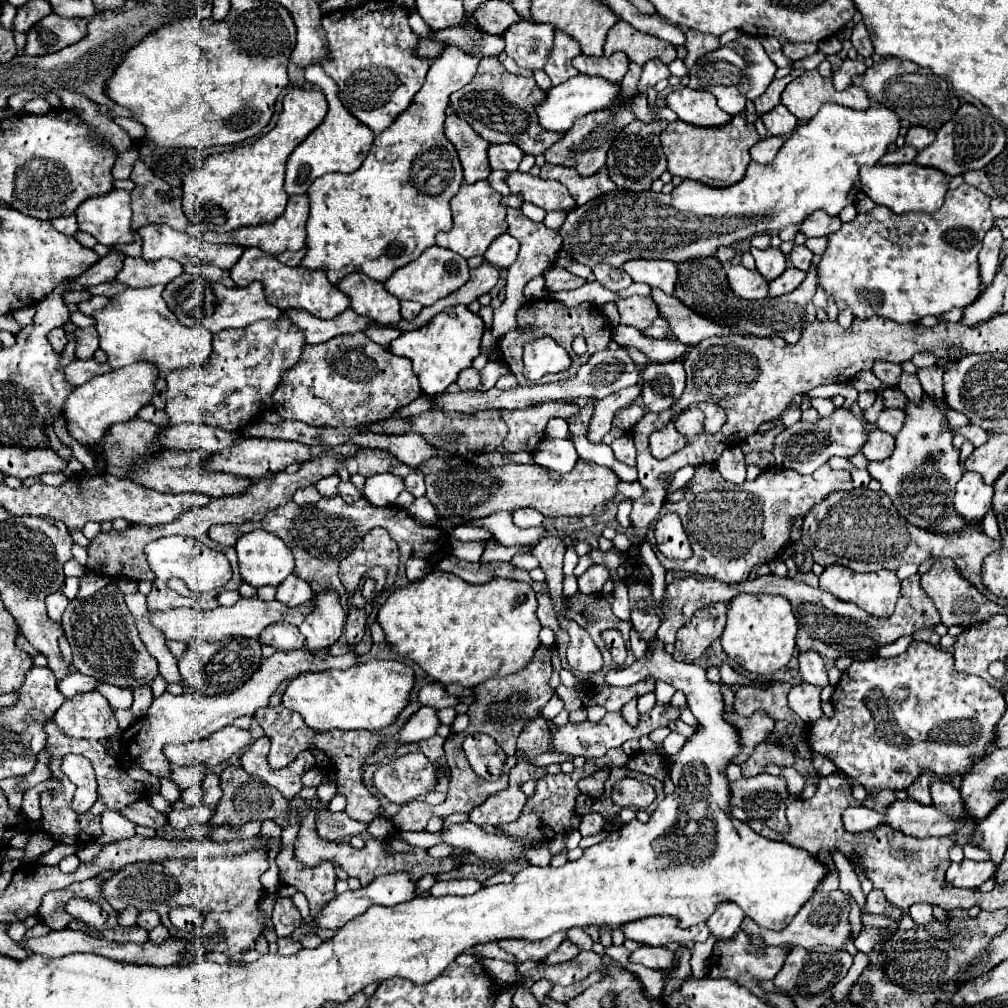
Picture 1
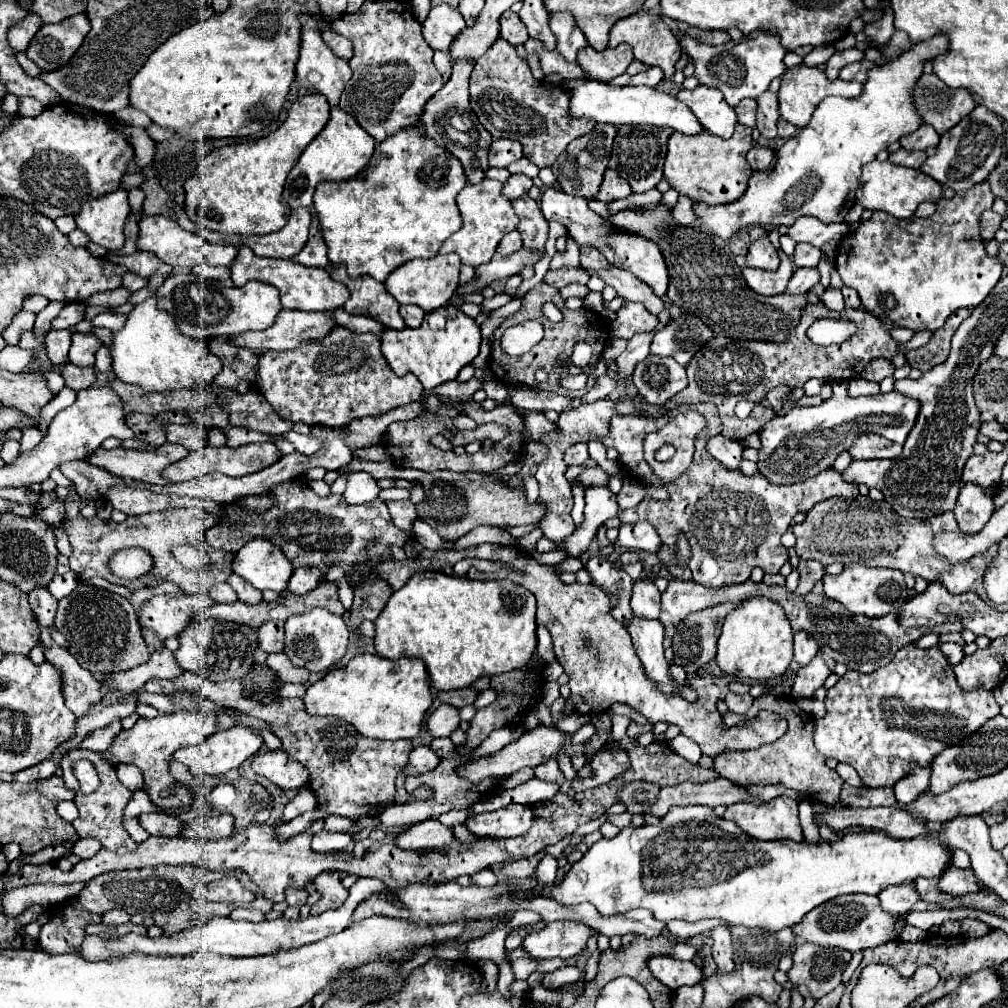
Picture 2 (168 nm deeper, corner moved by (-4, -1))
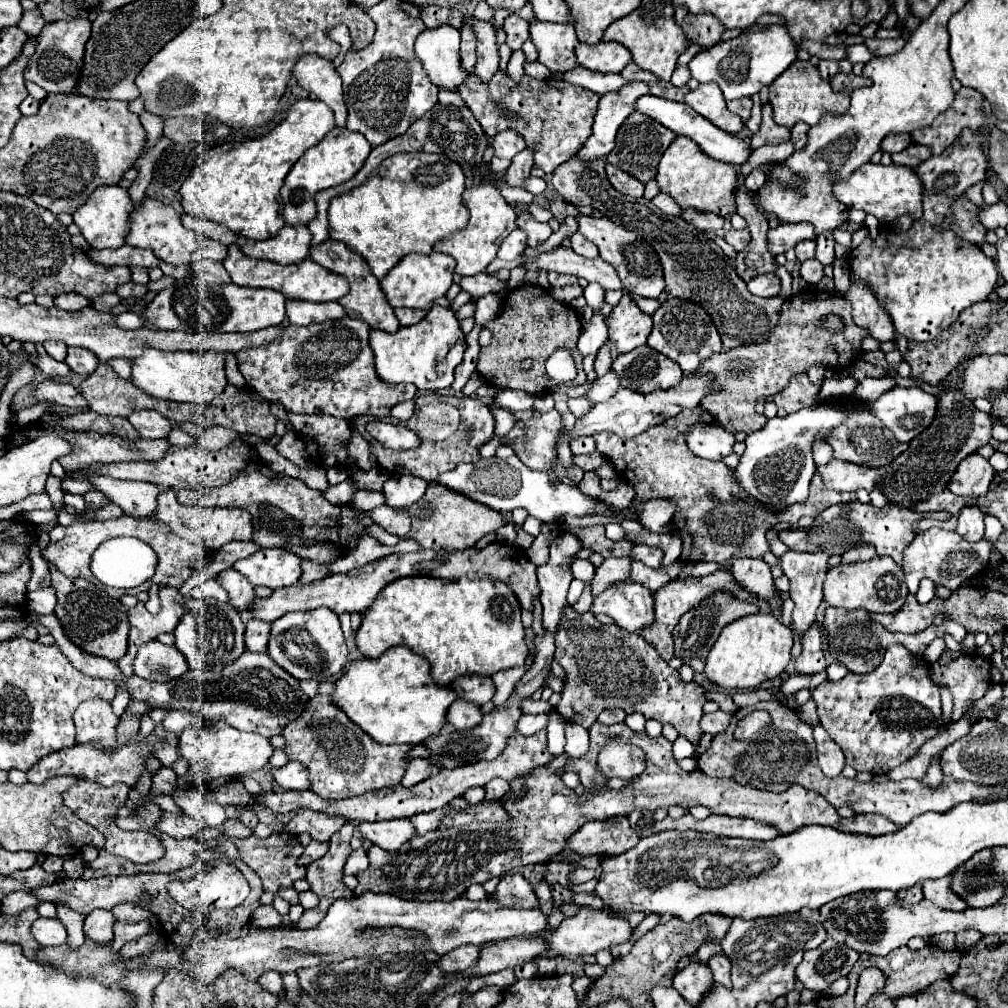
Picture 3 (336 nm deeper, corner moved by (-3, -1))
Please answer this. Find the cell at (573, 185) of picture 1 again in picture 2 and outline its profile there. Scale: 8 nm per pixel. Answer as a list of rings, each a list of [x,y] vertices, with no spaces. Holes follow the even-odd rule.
[[[607,169],[605,179],[603,179],[595,199],[599,199],[599,201],[615,201],[615,199],[625,199],[629,193],[631,193],[629,183],[623,177],[619,177],[615,171]]]

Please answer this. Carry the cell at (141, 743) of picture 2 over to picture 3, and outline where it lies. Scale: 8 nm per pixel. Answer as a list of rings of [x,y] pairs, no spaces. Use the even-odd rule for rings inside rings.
[[[148,735],[142,745],[138,743],[138,739],[134,739],[130,745],[120,745],[118,751],[114,751],[114,755],[102,755],[102,751],[90,751],[90,747],[74,745],[70,749],[56,751],[54,755],[46,755],[46,759],[40,759],[30,771],[26,771],[26,781],[40,785],[50,777],[74,775],[78,779],[92,781],[92,783],[98,783],[102,787],[110,787],[114,783],[126,783],[132,787],[138,781],[138,775],[146,769],[144,767],[144,753],[154,751],[154,741],[156,741],[154,735]]]

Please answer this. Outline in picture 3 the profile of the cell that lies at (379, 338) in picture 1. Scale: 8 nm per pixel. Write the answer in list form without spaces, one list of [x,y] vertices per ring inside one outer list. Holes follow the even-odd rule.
[[[288,299],[286,309],[288,309],[288,321],[294,325],[310,325],[310,323],[322,323],[328,319],[346,317],[338,301],[310,303],[310,301],[300,301],[300,299]]]

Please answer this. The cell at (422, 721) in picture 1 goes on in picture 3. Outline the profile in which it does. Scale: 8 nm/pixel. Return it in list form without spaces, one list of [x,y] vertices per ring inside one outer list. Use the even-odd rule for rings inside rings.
[[[456,699],[448,709],[448,723],[456,729],[472,729],[482,723],[482,711],[480,705]]]

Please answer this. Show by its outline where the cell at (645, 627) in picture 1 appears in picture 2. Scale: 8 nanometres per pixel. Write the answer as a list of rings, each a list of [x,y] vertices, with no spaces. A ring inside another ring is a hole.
[[[653,579],[635,581],[631,609],[641,619],[659,619],[659,591],[653,585]]]

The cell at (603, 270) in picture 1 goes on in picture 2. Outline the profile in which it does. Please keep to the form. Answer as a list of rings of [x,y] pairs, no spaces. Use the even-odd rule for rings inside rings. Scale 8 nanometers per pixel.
[[[581,247],[581,267],[587,271],[601,271],[611,267],[611,263],[595,247]]]

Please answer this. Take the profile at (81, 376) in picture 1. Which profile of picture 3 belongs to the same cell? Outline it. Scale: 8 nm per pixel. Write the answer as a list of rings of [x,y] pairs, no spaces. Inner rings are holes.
[[[40,355],[40,357],[36,359],[36,367],[38,367],[44,375],[48,375],[48,377],[56,377],[56,375],[64,377],[64,375],[68,373],[66,363],[58,363],[58,361],[54,361],[50,355]]]

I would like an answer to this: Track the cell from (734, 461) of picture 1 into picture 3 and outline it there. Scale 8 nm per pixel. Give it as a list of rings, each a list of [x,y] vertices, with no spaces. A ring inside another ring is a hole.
[[[694,423],[688,427],[686,433],[686,445],[688,449],[702,457],[702,459],[710,459],[710,461],[720,461],[722,457],[726,457],[728,453],[732,453],[732,445],[734,445],[734,435],[726,429],[722,429],[720,425],[710,425],[710,423]]]

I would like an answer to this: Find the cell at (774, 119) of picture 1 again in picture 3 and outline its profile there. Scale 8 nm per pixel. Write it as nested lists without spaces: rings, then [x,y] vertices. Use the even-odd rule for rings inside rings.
[[[796,123],[794,127],[792,127],[792,143],[794,143],[794,147],[796,149],[804,149],[806,147],[806,143],[808,143],[808,129],[810,129],[810,125],[808,123]]]

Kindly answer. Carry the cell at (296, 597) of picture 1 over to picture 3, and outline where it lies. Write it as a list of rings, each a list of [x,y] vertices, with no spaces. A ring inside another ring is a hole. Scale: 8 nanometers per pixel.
[[[308,559],[302,561],[302,569],[304,569],[304,573],[300,577],[300,583],[312,583],[316,579],[324,579],[326,571],[328,571],[326,565],[318,565],[318,563],[308,561]]]

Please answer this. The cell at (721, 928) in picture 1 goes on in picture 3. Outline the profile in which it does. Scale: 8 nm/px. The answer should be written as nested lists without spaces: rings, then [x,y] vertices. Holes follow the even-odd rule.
[[[714,955],[708,961],[708,967],[710,967],[716,983],[732,989],[732,983],[730,983],[730,961],[728,961],[726,955]]]

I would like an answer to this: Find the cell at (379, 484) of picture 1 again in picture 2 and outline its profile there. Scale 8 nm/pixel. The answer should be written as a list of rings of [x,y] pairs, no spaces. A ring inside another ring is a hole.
[[[359,471],[359,473],[351,473],[347,477],[347,489],[345,489],[343,497],[351,505],[361,505],[361,503],[371,503],[371,501],[379,499],[379,493],[381,493],[381,487],[379,487],[377,479],[373,479],[365,471]]]

